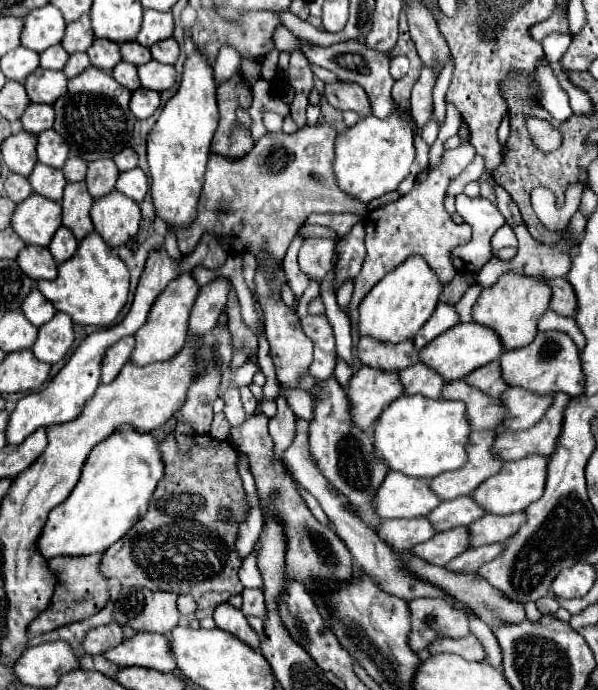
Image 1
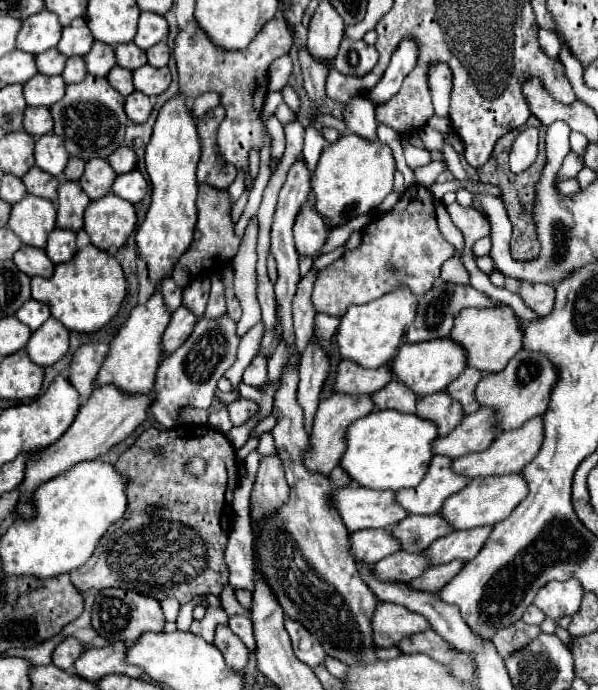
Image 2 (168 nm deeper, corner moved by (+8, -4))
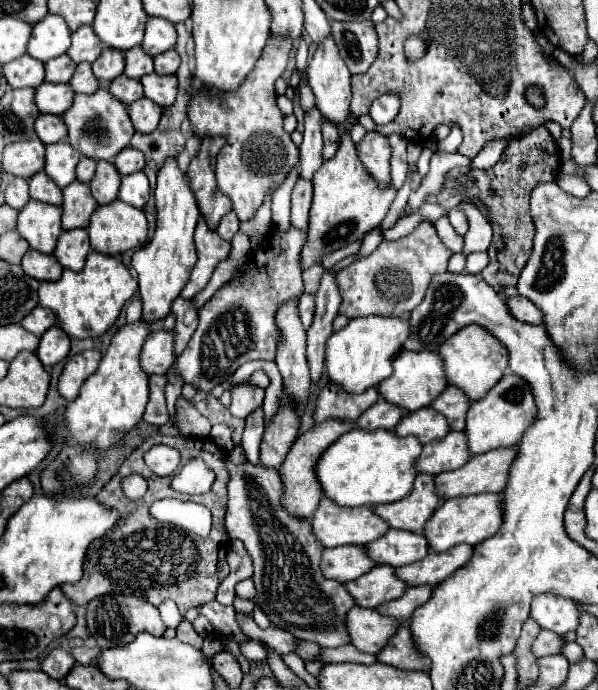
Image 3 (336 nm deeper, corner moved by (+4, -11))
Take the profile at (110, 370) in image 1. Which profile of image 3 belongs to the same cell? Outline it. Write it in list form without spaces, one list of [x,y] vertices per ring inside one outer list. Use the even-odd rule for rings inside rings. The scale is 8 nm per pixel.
[[[85,350],[67,360],[67,364],[59,376],[59,388],[57,388],[63,400],[71,402],[77,398],[81,384],[97,370],[99,360],[101,360],[99,350]]]

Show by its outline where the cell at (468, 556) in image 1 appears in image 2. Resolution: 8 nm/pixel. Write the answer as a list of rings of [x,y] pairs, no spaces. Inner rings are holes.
[[[459,559],[451,561],[451,563],[445,563],[445,565],[433,565],[421,577],[413,579],[411,587],[421,589],[421,591],[437,593],[437,591],[441,591],[461,571],[463,565],[465,565],[465,561],[459,561]]]

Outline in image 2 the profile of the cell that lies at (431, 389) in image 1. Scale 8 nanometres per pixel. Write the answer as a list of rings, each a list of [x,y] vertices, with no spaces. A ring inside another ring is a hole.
[[[393,379],[385,389],[371,395],[377,409],[397,409],[401,413],[415,413],[417,395],[399,379]]]

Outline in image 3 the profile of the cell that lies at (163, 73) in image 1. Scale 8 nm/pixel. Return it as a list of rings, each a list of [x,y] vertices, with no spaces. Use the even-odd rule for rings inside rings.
[[[147,74],[141,78],[141,84],[145,88],[145,96],[163,108],[171,106],[177,96],[177,76],[159,76],[159,74]]]

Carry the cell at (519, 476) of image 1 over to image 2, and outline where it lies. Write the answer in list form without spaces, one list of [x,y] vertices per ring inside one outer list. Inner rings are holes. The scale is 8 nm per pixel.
[[[521,473],[511,475],[491,475],[491,477],[475,477],[461,491],[453,493],[441,509],[441,515],[453,525],[453,529],[471,529],[481,525],[495,525],[509,517],[509,513],[527,497],[527,485]]]

